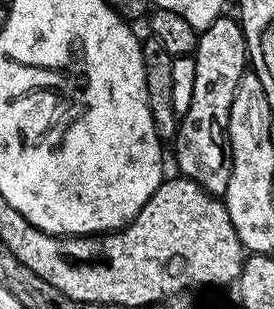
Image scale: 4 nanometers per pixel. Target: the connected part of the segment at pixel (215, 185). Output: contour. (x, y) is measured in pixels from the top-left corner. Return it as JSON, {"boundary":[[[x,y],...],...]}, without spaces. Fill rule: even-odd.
{"boundary":[[[221,16],[198,35],[193,57],[193,100],[189,100],[189,112],[181,115],[173,139],[178,173],[193,180],[211,194],[222,196],[227,191],[231,175],[231,147],[227,144],[229,108],[233,106],[233,92],[237,80],[249,66],[247,41],[238,17]]]}

